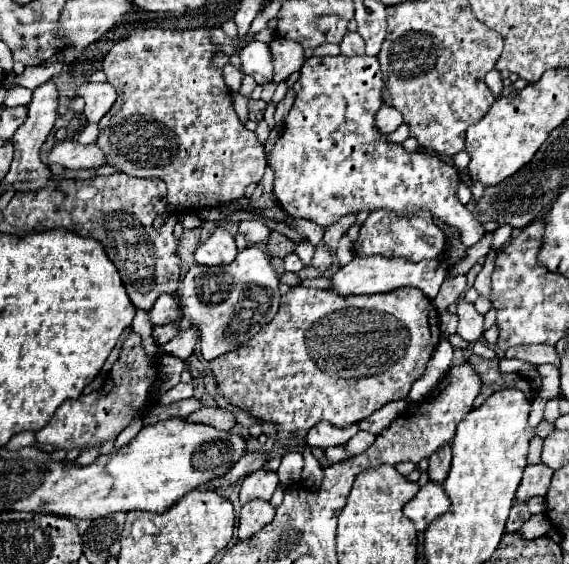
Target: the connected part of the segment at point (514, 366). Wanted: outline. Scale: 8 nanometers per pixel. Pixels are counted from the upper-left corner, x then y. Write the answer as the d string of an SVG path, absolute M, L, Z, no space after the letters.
M505 357L499 362L499 370L503 373L522 373L532 367L535 366L518 359L507 359Z

